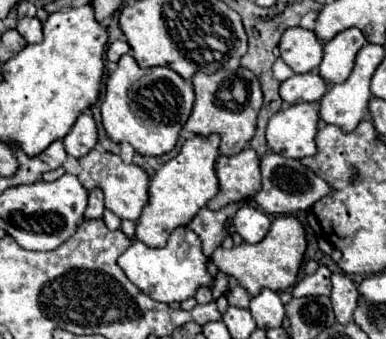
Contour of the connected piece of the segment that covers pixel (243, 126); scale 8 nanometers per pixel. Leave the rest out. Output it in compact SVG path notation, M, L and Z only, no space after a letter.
M238 68L236 72L218 70L214 74L196 72L192 76L192 88L194 88L196 100L194 100L192 114L184 124L184 130L202 134L202 136L218 134L220 136L218 152L224 156L234 156L242 152L254 136L256 116L262 106L262 90L260 90L258 78L246 68Z

